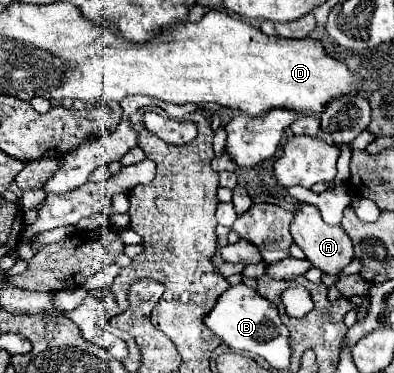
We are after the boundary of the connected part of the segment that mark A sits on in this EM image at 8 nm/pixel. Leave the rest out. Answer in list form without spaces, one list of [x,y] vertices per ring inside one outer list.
[[[301,205],[293,223],[291,223],[291,235],[295,245],[307,255],[307,261],[311,261],[313,267],[317,267],[323,275],[339,275],[351,261],[353,261],[353,245],[349,235],[341,227],[327,225],[319,209],[315,205]]]

